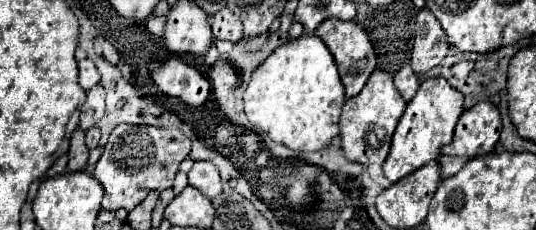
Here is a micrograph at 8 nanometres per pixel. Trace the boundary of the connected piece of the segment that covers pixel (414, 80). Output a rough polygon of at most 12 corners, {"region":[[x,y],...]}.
{"region":[[410,63],[394,73],[396,89],[406,101],[418,89]]}

